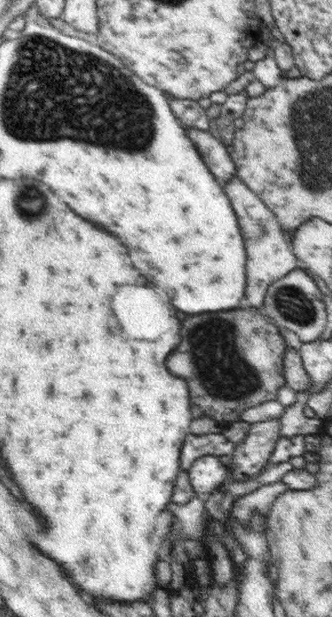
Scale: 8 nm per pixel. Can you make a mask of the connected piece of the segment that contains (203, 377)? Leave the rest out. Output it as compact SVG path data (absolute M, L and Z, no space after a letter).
M244 304L225 312L200 313L190 315L182 321L182 341L166 359L170 373L182 377L190 386L190 401L202 409L204 415L214 421L239 421L239 415L249 407L276 400L278 389L285 384L283 359L286 342L278 331L278 325L262 308Z

